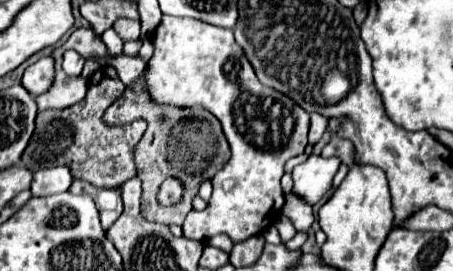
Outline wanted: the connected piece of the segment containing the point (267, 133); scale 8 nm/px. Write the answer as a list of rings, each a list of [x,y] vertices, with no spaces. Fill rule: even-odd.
[[[163,16],[161,24],[153,32],[151,44],[155,48],[155,54],[145,70],[145,84],[149,88],[149,96],[157,104],[169,104],[179,108],[185,106],[207,108],[221,122],[223,132],[231,146],[229,162],[211,180],[213,196],[207,208],[201,212],[193,210],[187,214],[183,222],[183,236],[205,242],[215,234],[227,234],[233,242],[241,242],[255,234],[261,234],[281,214],[281,208],[285,204],[285,194],[281,190],[283,166],[291,156],[303,154],[307,146],[309,114],[303,108],[299,108],[289,96],[283,96],[281,92],[267,88],[257,80],[249,60],[243,56],[243,50],[235,42],[233,30],[203,24],[201,20]]]

